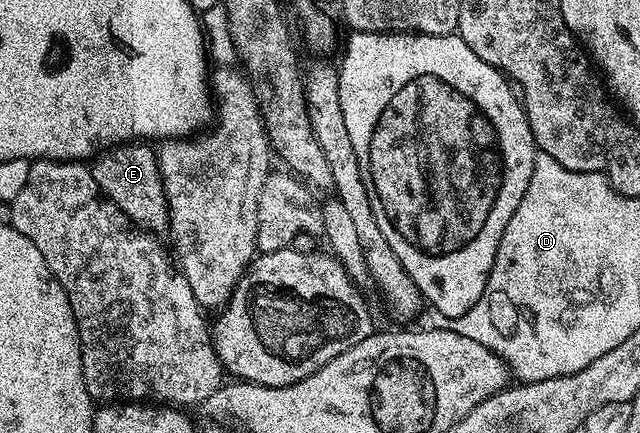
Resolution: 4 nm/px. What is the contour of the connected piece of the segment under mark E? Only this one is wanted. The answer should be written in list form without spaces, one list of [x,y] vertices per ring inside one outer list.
[[[128,143],[125,145],[112,145],[111,148],[103,150],[90,162],[89,168],[93,179],[99,184],[99,191],[104,197],[111,200],[119,210],[131,221],[133,225],[139,226],[144,231],[159,235],[169,225],[169,211],[167,210],[167,196],[159,170],[159,160],[154,148],[150,149],[147,143]]]

